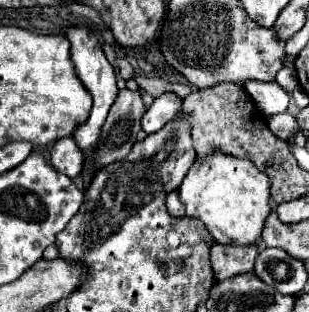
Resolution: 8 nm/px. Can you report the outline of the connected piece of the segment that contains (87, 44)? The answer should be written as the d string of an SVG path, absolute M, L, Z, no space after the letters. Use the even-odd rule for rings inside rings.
M85 24L71 26L71 28L67 28L65 38L71 42L71 58L73 58L73 64L75 64L75 72L77 72L77 76L79 76L79 80L83 82L83 86L85 86L85 88L91 92L91 96L93 96L91 114L89 114L89 118L87 118L85 124L77 126L75 136L73 136L75 142L81 146L83 154L89 156L89 150L93 150L93 146L97 144L97 138L99 138L99 134L101 134L101 126L103 126L103 122L105 122L105 118L107 118L107 112L109 112L109 108L111 108L111 104L115 102L115 96L117 96L115 70L113 70L113 66L109 64L109 60L105 58L103 48L101 48L101 42L97 40L95 32L93 32L89 26L85 26Z

